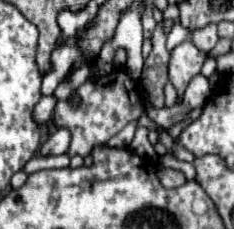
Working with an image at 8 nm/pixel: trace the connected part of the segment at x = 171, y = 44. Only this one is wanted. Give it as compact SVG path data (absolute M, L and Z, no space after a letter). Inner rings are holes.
M172 25L170 33L168 33L168 49L172 51L176 45L180 45L182 41L186 41L190 37L190 31L184 29L182 25Z

